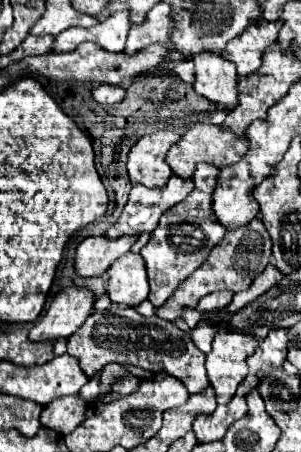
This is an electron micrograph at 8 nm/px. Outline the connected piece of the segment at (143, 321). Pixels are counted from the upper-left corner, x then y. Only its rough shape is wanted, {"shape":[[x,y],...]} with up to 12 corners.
{"shape":[[134,308],[92,312],[68,338],[86,376],[134,364],[206,388],[188,332]]}

